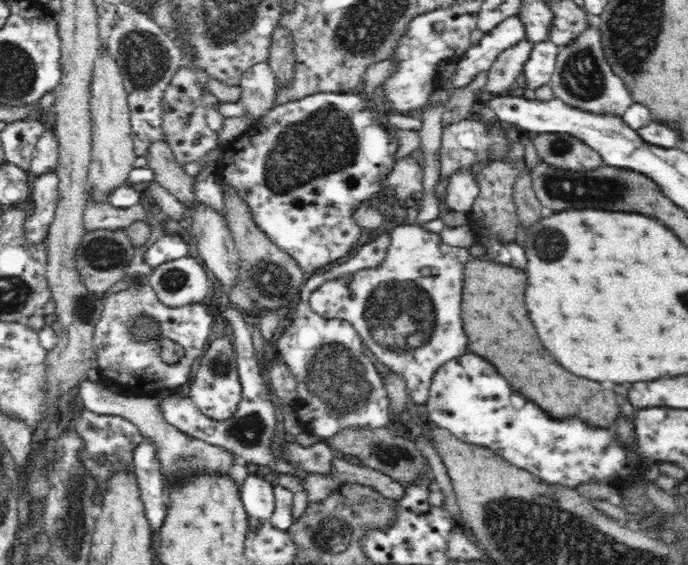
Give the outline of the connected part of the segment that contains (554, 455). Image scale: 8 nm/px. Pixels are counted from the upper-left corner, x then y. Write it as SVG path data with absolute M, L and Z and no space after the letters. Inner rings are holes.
M472 352L452 358L436 370L425 405L429 418L441 429L470 445L489 448L550 485L578 486L592 478L622 480L638 474L638 462L632 462L616 446L614 434L590 430L580 420L558 422L548 418L536 403L516 394L492 364Z

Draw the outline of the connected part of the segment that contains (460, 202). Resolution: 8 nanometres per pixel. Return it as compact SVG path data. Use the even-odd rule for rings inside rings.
M470 169L457 171L449 176L446 194L442 195L442 202L448 205L448 209L456 212L472 209L472 205L479 193L479 185L475 177L470 174Z

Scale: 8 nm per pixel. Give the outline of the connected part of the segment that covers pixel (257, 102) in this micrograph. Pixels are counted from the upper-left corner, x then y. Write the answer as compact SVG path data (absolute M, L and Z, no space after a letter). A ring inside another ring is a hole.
M267 63L253 65L244 72L239 87L241 98L234 103L220 103L217 109L225 118L249 114L253 118L253 126L270 111L274 104L277 76Z

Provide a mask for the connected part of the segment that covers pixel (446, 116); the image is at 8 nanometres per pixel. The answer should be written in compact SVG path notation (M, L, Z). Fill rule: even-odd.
M487 71L477 74L472 82L464 88L458 88L450 94L448 102L443 106L442 118L440 118L440 125L448 127L462 120L470 118L472 111L476 109L476 102L474 99L474 92L477 91L488 80Z

